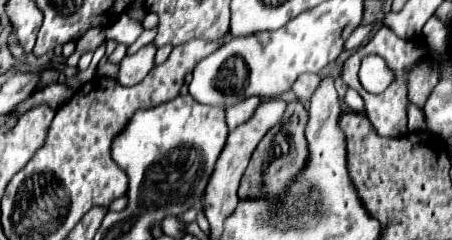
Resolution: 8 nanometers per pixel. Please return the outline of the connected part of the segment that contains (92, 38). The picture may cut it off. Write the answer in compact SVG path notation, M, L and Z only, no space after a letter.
M94 27L89 29L87 33L77 41L74 53L67 58L65 64L71 67L77 66L82 54L88 51L95 51L104 41L108 41L104 28Z

